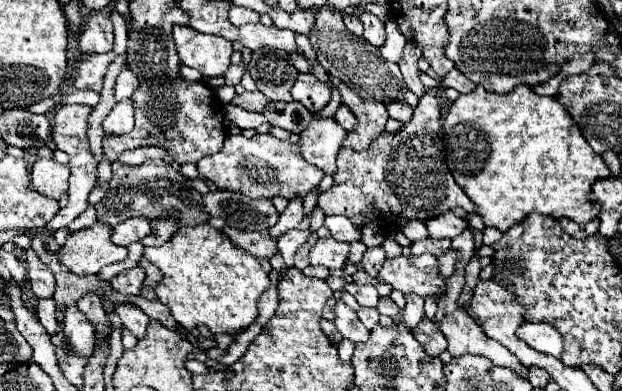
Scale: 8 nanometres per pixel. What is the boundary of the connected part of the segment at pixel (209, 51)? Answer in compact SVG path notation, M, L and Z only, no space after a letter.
M186 25L172 27L176 51L184 65L198 69L206 77L224 75L230 67L232 43L216 35L202 35Z

